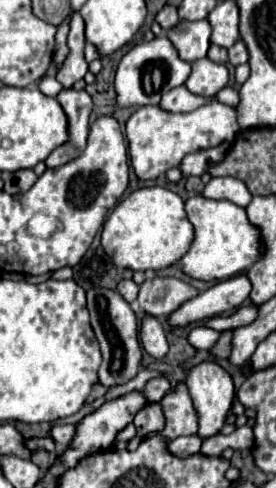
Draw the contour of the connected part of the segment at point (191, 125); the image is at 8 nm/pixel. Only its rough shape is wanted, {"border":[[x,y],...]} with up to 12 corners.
{"border":[[216,99],[190,113],[138,107],[126,121],[142,181],[190,153],[234,141],[236,109]]}

